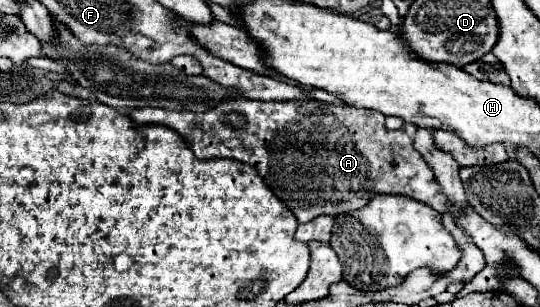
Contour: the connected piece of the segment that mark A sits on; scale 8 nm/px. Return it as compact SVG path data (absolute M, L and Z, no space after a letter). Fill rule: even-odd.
M227 99L217 103L213 109L205 113L193 111L171 111L163 107L139 107L127 113L135 125L153 123L165 125L177 131L193 151L197 159L215 159L227 157L249 163L263 177L265 185L289 207L289 211L297 217L299 223L309 223L319 215L339 215L347 211L355 211L363 207L367 199L375 193L389 195L407 195L417 201L431 205L437 211L443 211L443 191L435 183L431 169L423 161L423 157L413 149L411 139L403 129L389 131L385 127L385 115L369 109L355 107L335 107L321 101L251 101L251 99ZM229 111L243 113L247 117L247 125L241 129L233 129L225 123L223 115Z

